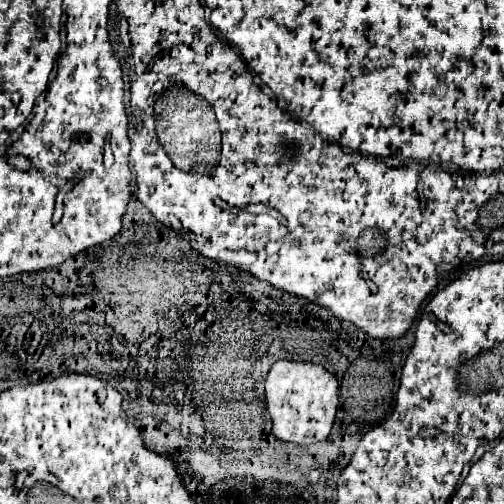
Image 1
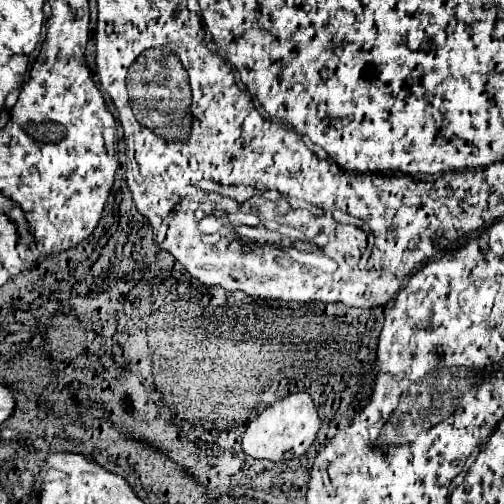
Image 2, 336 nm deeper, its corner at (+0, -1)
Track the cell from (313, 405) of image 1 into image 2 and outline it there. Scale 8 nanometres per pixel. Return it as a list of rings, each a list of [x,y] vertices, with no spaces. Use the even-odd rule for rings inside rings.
[[[292,393],[282,401],[276,401],[268,409],[264,409],[256,421],[252,421],[242,435],[242,451],[252,459],[268,459],[268,461],[284,461],[290,457],[300,457],[312,445],[316,433],[320,429],[318,407],[310,399],[308,393]]]

